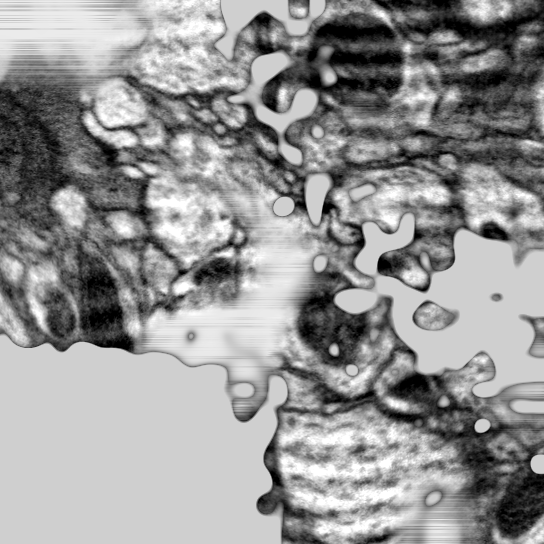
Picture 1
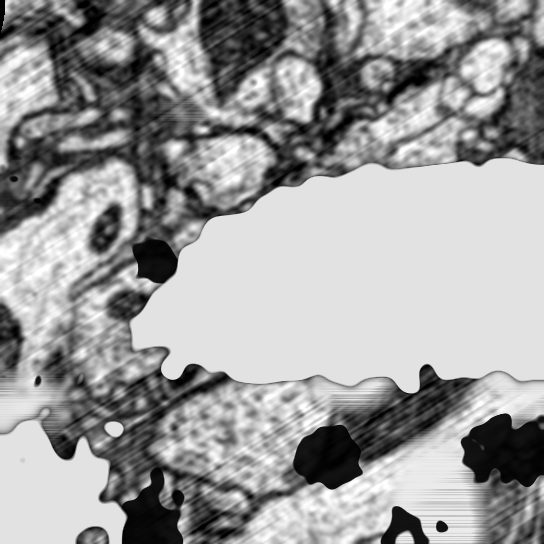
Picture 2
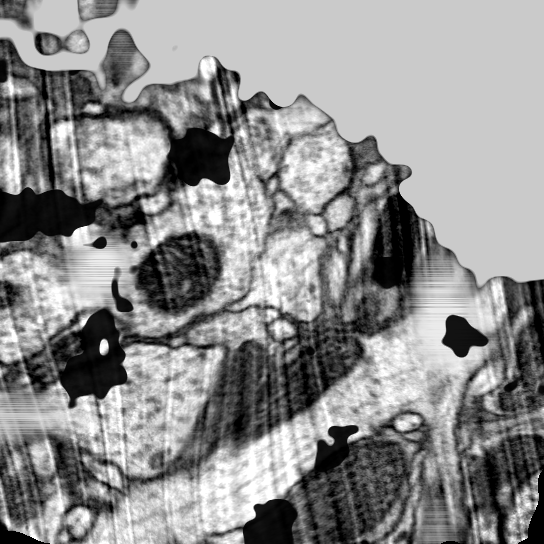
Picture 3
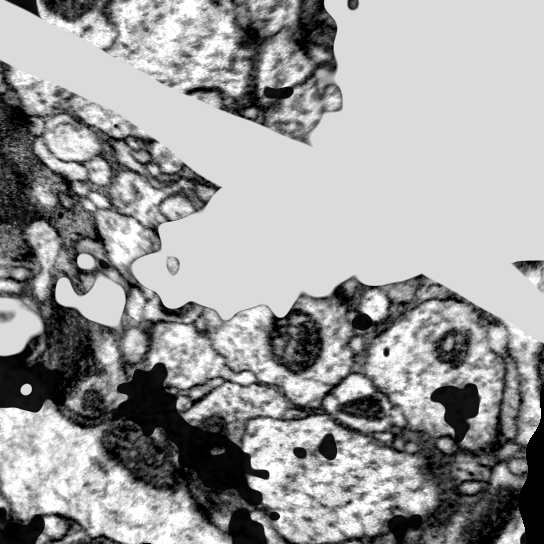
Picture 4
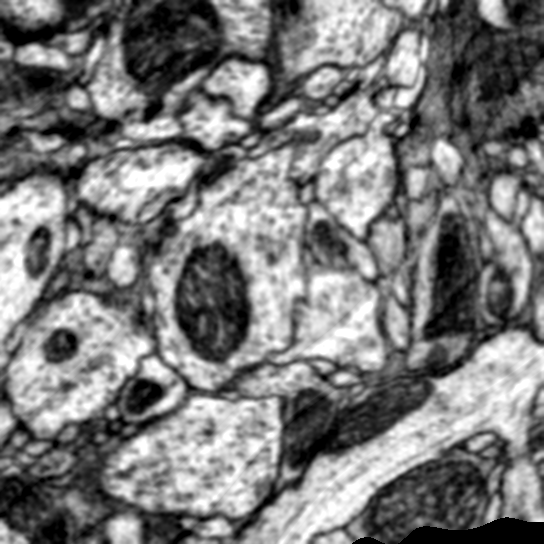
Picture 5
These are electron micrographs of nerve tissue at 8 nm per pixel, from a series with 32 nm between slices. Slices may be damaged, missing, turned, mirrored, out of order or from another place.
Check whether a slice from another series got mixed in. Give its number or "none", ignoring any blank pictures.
none

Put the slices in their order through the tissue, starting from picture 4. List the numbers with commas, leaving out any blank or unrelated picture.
4, 1, 5, 3, 2

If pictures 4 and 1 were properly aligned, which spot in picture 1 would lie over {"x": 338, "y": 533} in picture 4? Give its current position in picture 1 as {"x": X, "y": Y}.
{"x": 381, "y": 531}

